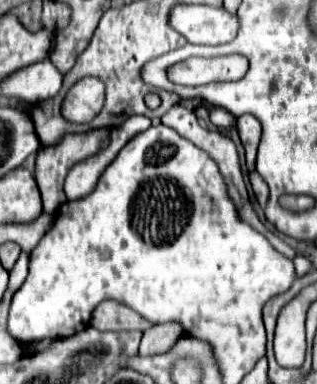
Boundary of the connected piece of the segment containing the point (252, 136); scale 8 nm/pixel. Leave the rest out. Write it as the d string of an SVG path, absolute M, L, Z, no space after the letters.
M240 115L236 119L236 127L242 139L242 145L246 149L246 165L252 167L256 161L256 151L258 151L258 143L260 143L260 121L254 115Z

